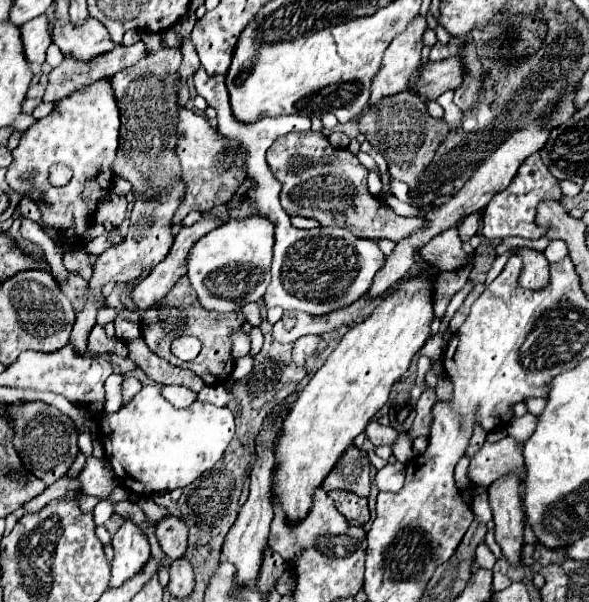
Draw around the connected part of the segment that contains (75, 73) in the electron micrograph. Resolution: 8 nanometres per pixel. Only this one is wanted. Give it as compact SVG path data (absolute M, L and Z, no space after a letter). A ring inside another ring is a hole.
M138 41L132 46L115 46L113 50L105 52L101 56L95 56L93 60L89 60L85 64L73 60L71 56L65 56L63 62L49 72L49 82L47 82L47 90L43 94L43 102L53 102L55 104L55 102L67 98L71 92L75 92L75 90L79 90L83 86L89 86L89 84L93 84L93 82L97 82L101 78L111 78L121 68L129 68L129 64L135 64L137 60L141 60L141 56L145 56L145 54L145 44L142 41Z

